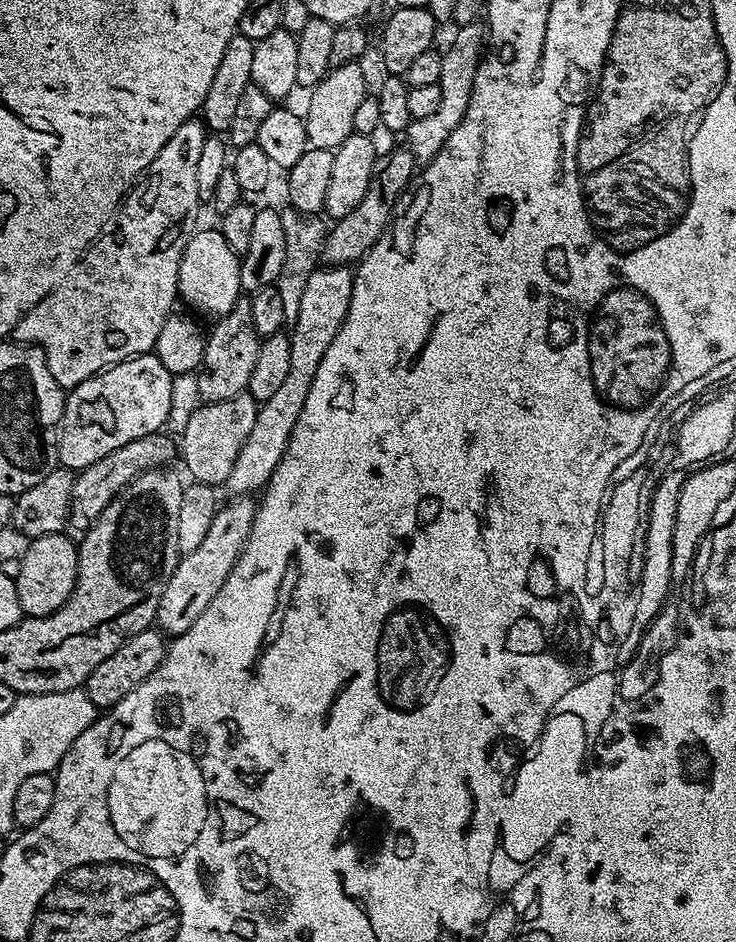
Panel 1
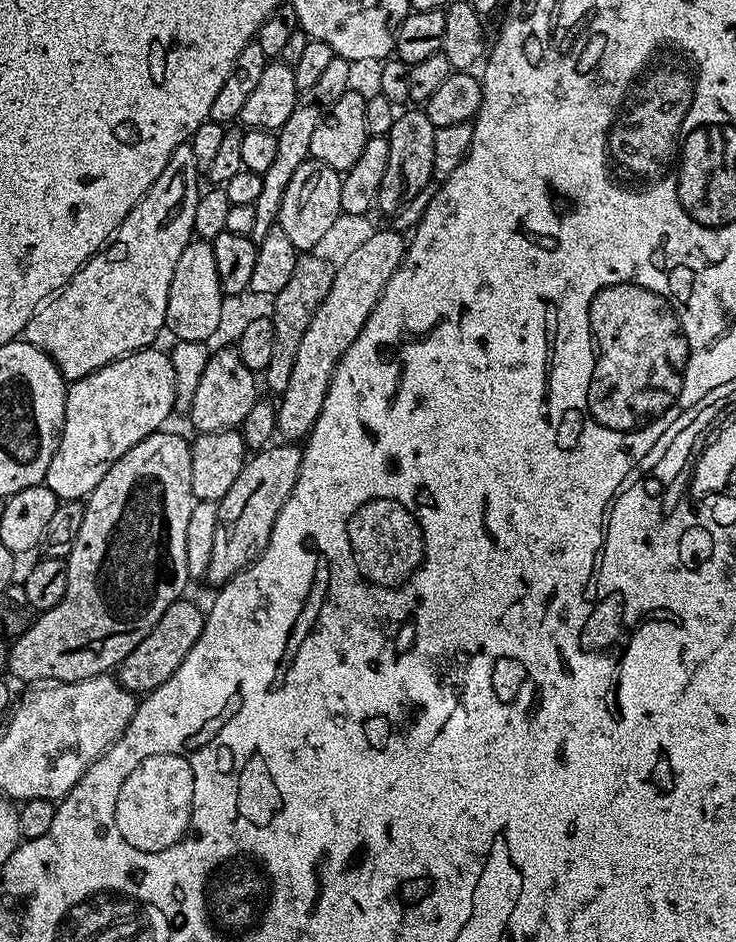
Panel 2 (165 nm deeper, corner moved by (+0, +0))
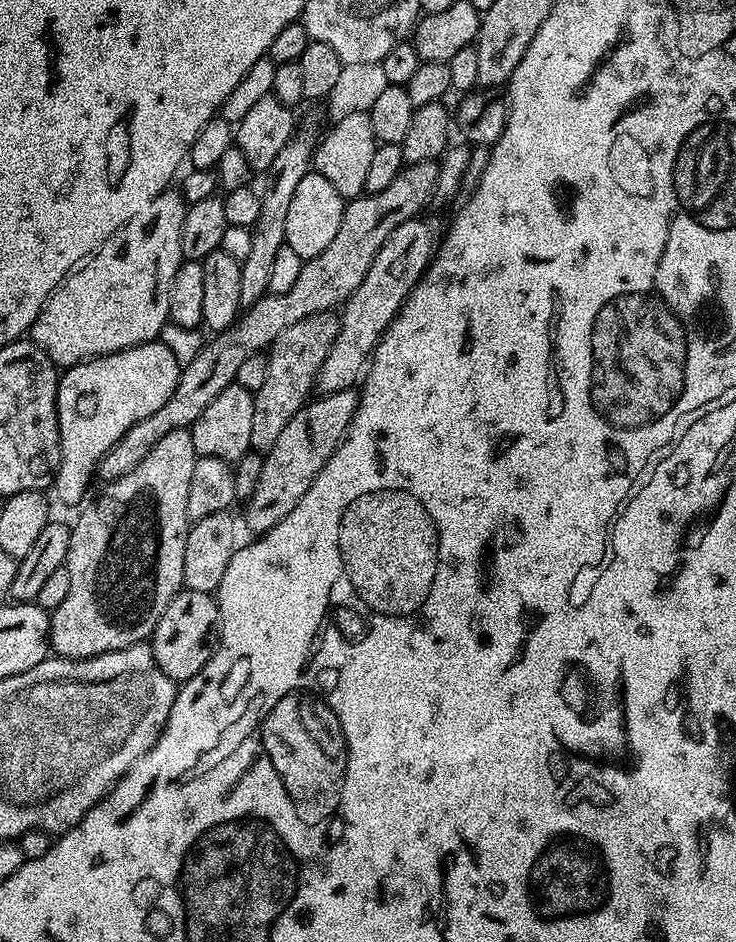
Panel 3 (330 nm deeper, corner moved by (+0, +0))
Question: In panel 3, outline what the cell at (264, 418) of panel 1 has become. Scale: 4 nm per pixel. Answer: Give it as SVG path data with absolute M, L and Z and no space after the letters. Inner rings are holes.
M420 218L407 220L398 226L398 230L394 230L394 234L390 234L390 238L386 238L382 250L378 250L374 262L370 264L370 270L366 270L362 286L358 286L358 290L354 290L352 297L343 304L339 313L340 333L316 375L317 393L341 392L357 387L372 353L376 351L376 343L389 322L396 317L405 298L411 294L412 287L432 263L432 232L422 221Z

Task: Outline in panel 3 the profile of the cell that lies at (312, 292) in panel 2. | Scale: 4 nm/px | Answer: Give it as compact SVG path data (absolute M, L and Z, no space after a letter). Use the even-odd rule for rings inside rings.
M330 311L310 314L310 318L302 318L302 322L294 322L294 326L278 334L278 338L267 353L266 382L262 382L262 386L254 394L254 423L250 430L250 442L255 451L267 453L268 449L274 446L274 442L278 442L278 434L286 430L286 422L290 422L290 418L294 418L294 414L298 414L298 410L308 403L316 387L318 370L322 362L326 362L326 354L330 354L330 346L334 346L339 333L339 315L335 311Z

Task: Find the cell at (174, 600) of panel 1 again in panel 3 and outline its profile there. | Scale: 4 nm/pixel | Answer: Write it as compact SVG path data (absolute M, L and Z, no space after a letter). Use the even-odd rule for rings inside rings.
M351 388L329 392L319 398L309 399L298 410L298 414L294 414L294 418L286 422L286 430L278 434L278 442L274 442L274 446L264 456L262 474L258 474L258 486L254 486L254 494L250 494L243 505L243 527L245 524L252 534L269 532L271 528L278 526L278 522L282 522L282 518L286 518L286 514L294 510L294 506L298 506L298 502L302 502L302 494L310 490L322 466L326 466L336 447L344 441L359 401L359 391Z

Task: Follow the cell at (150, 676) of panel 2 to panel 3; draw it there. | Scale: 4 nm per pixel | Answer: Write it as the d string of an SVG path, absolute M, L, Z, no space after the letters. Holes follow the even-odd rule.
M184 588L172 599L170 606L158 618L158 626L152 631L150 647L158 670L171 680L183 682L194 678L206 662L216 653L220 642L220 607L211 592L199 592Z

